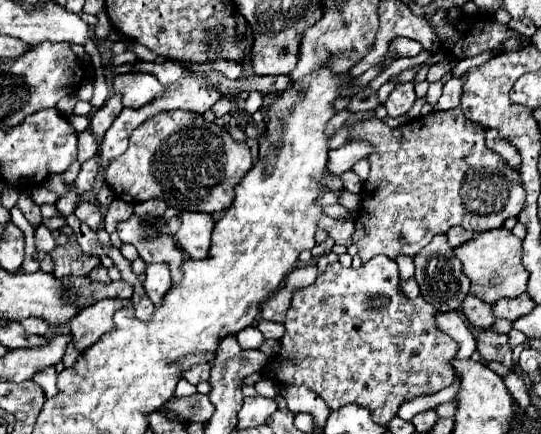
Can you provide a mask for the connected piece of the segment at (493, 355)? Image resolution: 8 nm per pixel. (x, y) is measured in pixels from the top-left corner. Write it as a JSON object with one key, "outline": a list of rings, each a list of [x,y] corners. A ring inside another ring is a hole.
{"outline":[[[482,331],[478,335],[478,353],[484,361],[498,361],[506,367],[512,367],[512,347],[508,343],[508,335],[496,331]]]}

